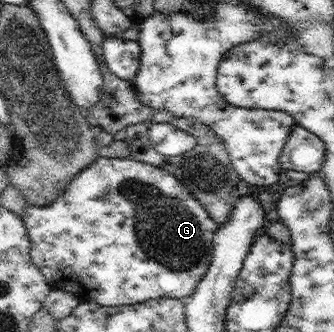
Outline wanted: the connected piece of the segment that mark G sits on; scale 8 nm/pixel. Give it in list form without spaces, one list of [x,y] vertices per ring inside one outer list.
[[[99,157],[91,164],[88,164],[82,173],[78,173],[54,202],[43,207],[28,204],[23,221],[30,237],[29,255],[45,276],[50,287],[54,290],[65,290],[73,293],[81,302],[95,302],[102,306],[111,307],[133,305],[160,297],[180,298],[193,295],[198,283],[208,272],[211,263],[211,252],[213,252],[212,241],[220,225],[213,221],[204,205],[196,197],[193,197],[183,185],[181,185],[181,193],[177,195],[177,199],[175,199],[175,195],[169,195],[169,185],[173,185],[173,183],[169,181],[169,171],[167,169],[159,169],[155,165],[135,158]]]

